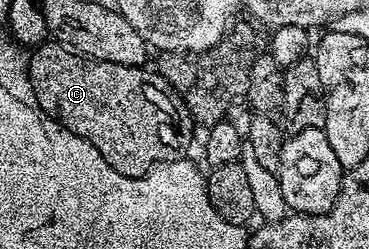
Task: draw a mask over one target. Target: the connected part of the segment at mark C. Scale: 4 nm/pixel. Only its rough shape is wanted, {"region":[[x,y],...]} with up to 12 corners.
{"region":[[48,40],[28,83],[48,117],[139,178],[189,153],[162,75]]}

